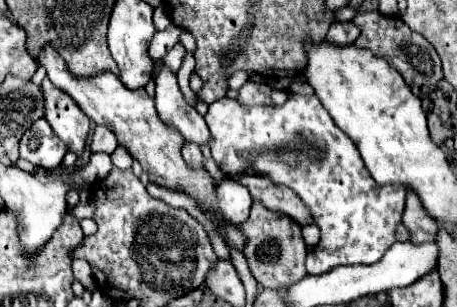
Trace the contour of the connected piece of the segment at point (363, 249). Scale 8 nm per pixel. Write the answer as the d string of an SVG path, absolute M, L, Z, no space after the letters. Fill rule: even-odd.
M289 95L279 107L245 107L237 99L223 97L209 105L205 115L211 139L211 157L215 159L223 177L241 177L241 173L253 173L269 177L277 185L293 189L303 203L311 209L315 225L319 225L320 241L307 255L307 275L321 275L337 265L375 263L395 243L395 229L401 223L405 209L405 185L377 185L353 141L333 123L327 109L313 95Z

